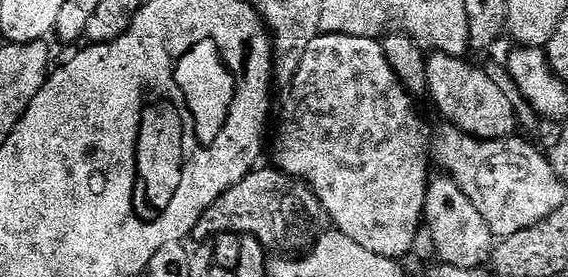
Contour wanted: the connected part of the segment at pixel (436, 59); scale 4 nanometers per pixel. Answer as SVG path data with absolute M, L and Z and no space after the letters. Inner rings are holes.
M432 50L430 54L426 56L427 91L444 120L478 139L510 139L516 134L514 101L481 68L449 51Z

